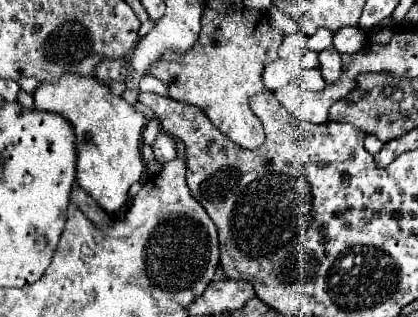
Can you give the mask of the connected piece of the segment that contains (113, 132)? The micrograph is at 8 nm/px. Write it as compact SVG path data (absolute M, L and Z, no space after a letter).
M66 74L58 82L40 82L34 92L34 108L62 114L74 126L78 146L76 182L108 214L114 214L126 206L130 186L138 182L144 172L140 146L146 118L136 112L122 96L112 94L110 88L96 76L88 78Z

